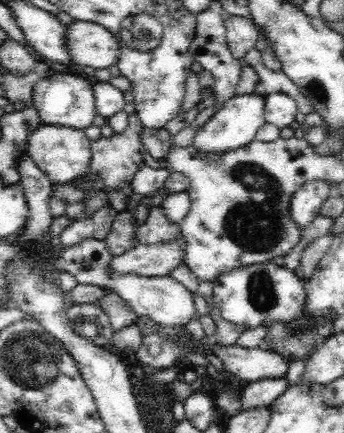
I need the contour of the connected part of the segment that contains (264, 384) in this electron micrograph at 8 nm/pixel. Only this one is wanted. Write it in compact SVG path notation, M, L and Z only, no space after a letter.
M286 375L285 377L280 377L280 379L271 377L270 379L250 382L242 391L240 409L245 411L245 409L253 409L253 407L263 405L271 406L273 401L285 392L288 387L289 381Z

